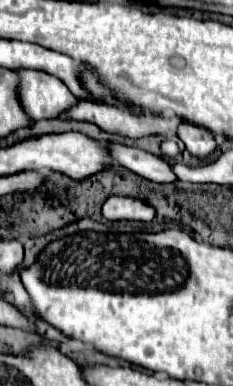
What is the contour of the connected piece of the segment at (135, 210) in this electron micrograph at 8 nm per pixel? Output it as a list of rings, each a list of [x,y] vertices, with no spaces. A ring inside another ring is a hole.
[[[112,195],[102,205],[102,215],[108,221],[120,221],[120,219],[134,219],[134,221],[152,221],[154,219],[154,207],[136,199],[136,197],[120,197]]]

